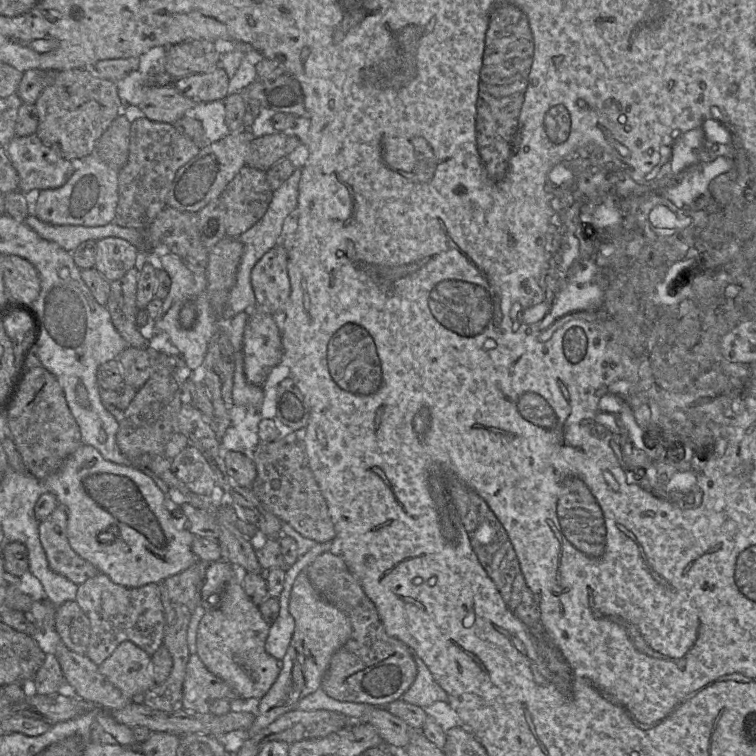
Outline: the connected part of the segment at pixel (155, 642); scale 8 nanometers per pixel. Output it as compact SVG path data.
M98 573L78 586L75 600L90 620L91 635L86 656L97 666L124 641L131 641L150 656L163 645L165 616L158 583L127 588Z

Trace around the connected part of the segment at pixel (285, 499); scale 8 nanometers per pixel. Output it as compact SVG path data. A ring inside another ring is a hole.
M287 433L273 442L260 442L251 458L257 471L251 490L265 509L305 538L317 543L332 542L336 537L335 528L326 500L309 467L301 433Z

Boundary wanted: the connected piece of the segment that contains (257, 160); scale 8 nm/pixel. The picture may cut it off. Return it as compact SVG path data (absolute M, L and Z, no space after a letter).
M276 132L253 138L246 158L246 165L267 171L278 161L287 158L300 144L295 132Z

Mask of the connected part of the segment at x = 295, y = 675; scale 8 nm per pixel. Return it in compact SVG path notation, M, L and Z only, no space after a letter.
M305 569L294 581L289 600L289 612L295 622L294 633L282 660L282 669L278 678L257 702L254 721L247 730L248 738L258 734L282 715L296 709L303 698L322 688L322 681L333 655L351 636L352 626L349 618L319 596Z

